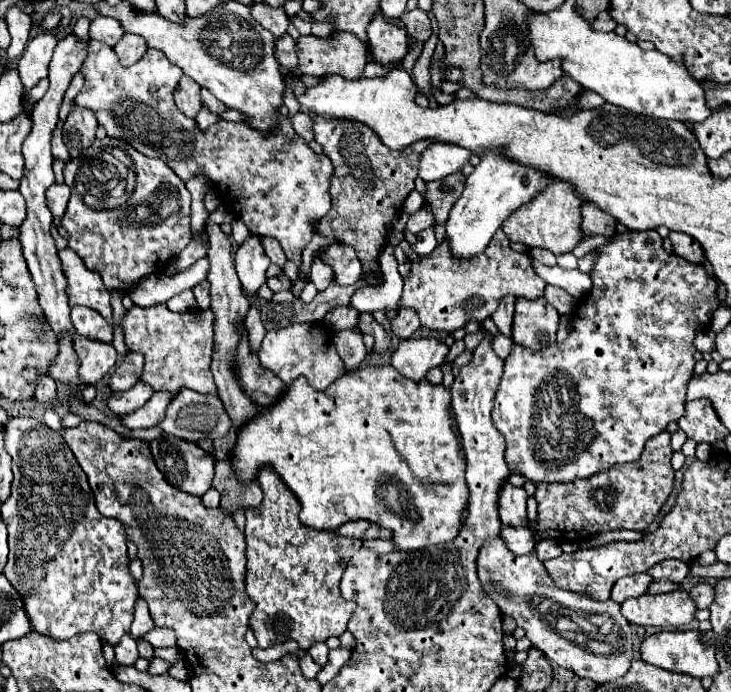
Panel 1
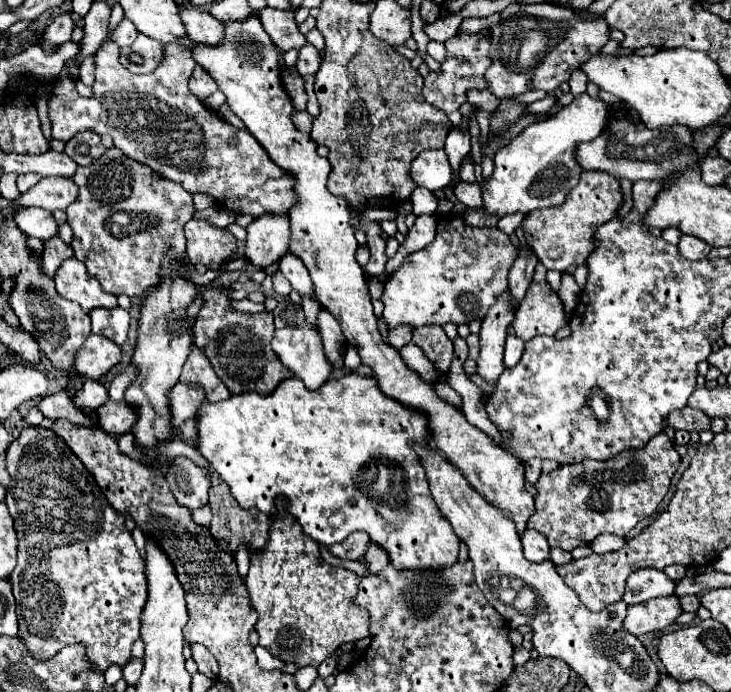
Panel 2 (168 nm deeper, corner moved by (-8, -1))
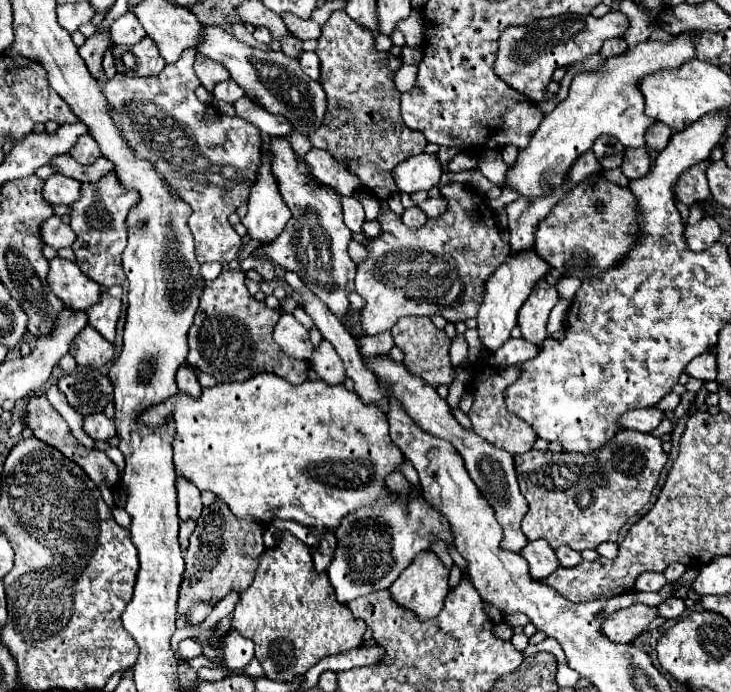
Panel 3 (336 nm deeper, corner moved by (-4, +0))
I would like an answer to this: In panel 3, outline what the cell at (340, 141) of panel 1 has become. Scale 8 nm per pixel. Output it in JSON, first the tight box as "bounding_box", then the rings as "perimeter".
{"bounding_box":[308,9,428,199],"perimeter":[[[338,9],[330,15],[330,19],[322,27],[322,35],[318,39],[316,55],[320,57],[320,85],[328,99],[328,109],[324,115],[324,123],[314,129],[308,139],[312,147],[326,149],[336,161],[340,161],[350,173],[354,173],[360,179],[360,185],[366,193],[370,193],[374,199],[390,199],[396,189],[396,181],[392,177],[392,169],[406,161],[412,155],[418,155],[424,151],[428,141],[424,139],[422,131],[414,131],[404,125],[400,115],[400,91],[394,85],[396,71],[404,65],[402,57],[394,56],[390,51],[378,51],[374,49],[374,33],[362,25],[358,25],[354,19],[346,15],[346,11]]]}

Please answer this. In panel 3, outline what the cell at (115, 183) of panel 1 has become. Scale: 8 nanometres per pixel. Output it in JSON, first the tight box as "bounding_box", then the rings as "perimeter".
{"bounding_box":[70,171,140,287],"perimeter":[[[114,171],[106,173],[98,181],[82,183],[80,199],[70,205],[70,227],[76,233],[72,251],[76,253],[76,265],[84,275],[100,283],[100,287],[122,285],[126,281],[122,269],[122,253],[128,241],[128,213],[140,201],[138,191],[128,191],[116,177]]]}

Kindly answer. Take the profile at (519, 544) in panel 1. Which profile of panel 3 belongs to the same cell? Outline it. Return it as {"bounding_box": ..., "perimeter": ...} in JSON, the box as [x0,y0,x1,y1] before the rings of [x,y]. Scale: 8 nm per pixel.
{"bounding_box":[520,539,560,581],"perimeter":[[[536,539],[536,541],[528,541],[528,545],[520,551],[520,555],[528,561],[530,565],[530,575],[532,579],[540,581],[546,579],[550,573],[556,571],[556,567],[560,565],[552,547],[548,545],[548,541],[544,539]]]}

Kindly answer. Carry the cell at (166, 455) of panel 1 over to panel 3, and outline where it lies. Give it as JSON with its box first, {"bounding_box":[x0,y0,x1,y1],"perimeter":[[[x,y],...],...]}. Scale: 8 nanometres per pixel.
{"bounding_box":[176,477,202,521],"perimeter":[[[184,477],[176,479],[178,489],[178,515],[182,521],[186,519],[198,519],[202,513],[202,499],[200,491],[192,481],[186,481]]]}

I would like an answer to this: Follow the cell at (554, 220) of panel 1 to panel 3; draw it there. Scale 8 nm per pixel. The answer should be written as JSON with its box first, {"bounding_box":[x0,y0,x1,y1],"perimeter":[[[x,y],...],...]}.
{"bounding_box":[534,173,638,279],"perimeter":[[[596,173],[580,181],[538,223],[534,249],[538,257],[562,275],[586,279],[600,275],[604,269],[616,267],[634,245],[636,233],[638,213],[634,195],[626,187],[608,181],[602,173]]]}

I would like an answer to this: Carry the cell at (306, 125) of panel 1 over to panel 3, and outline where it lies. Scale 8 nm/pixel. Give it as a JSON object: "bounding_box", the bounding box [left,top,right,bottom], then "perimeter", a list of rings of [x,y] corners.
{"bounding_box":[234,97,292,137],"perimeter":[[[242,97],[234,103],[238,117],[254,123],[264,137],[272,137],[272,135],[282,135],[288,137],[292,133],[292,123],[282,117],[282,115],[272,115],[266,109],[260,109],[260,105],[252,105],[248,101],[248,97]]]}

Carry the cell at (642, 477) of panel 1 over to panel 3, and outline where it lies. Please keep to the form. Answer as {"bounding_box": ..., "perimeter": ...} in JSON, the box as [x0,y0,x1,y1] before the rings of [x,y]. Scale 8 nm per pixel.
{"bounding_box":[514,431,668,551],"perimeter":[[[624,431],[610,447],[600,453],[550,453],[528,451],[514,457],[520,491],[530,511],[522,519],[522,533],[532,539],[546,539],[552,549],[568,545],[574,551],[596,549],[604,541],[616,541],[618,531],[648,501],[668,461],[662,439],[642,433]]]}

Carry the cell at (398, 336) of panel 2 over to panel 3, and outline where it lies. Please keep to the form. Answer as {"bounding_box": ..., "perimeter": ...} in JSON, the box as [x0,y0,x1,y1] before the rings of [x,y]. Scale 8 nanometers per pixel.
{"bounding_box":[360,331,394,357],"perimeter":[[[384,331],[380,335],[372,335],[372,337],[368,335],[368,337],[360,339],[360,351],[368,357],[386,355],[392,347],[394,347],[394,339],[392,339],[390,331]]]}

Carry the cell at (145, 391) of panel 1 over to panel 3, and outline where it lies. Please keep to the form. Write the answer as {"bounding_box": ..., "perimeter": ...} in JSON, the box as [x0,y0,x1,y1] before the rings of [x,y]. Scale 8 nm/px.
{"bounding_box":[84,413,116,441],"perimeter":[[[94,413],[88,415],[84,419],[84,431],[92,437],[92,439],[100,439],[100,441],[108,441],[116,435],[116,427],[114,421],[108,419],[104,413]]]}

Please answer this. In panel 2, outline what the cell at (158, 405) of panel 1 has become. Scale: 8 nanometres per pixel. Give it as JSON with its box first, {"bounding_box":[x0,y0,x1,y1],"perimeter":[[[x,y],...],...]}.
{"bounding_box":[170,382,204,426],"perimeter":[[[178,382],[170,392],[172,424],[180,426],[188,418],[196,418],[196,408],[204,400],[204,390],[198,384]]]}

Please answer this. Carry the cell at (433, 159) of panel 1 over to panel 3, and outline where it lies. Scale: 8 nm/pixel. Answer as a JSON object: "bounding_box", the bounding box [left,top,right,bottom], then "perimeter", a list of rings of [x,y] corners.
{"bounding_box":[392,153,442,193],"perimeter":[[[420,153],[396,165],[392,177],[396,179],[400,193],[416,193],[416,191],[430,191],[438,187],[442,177],[442,165],[436,155]]]}

